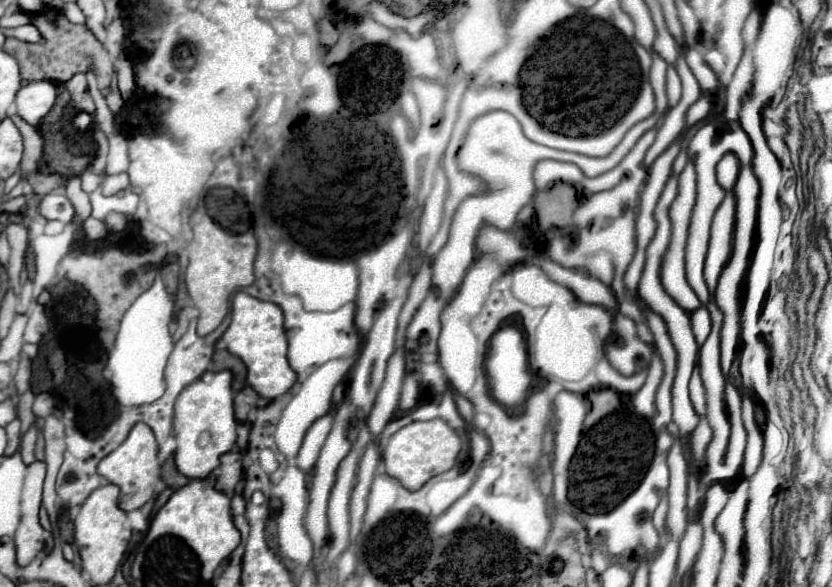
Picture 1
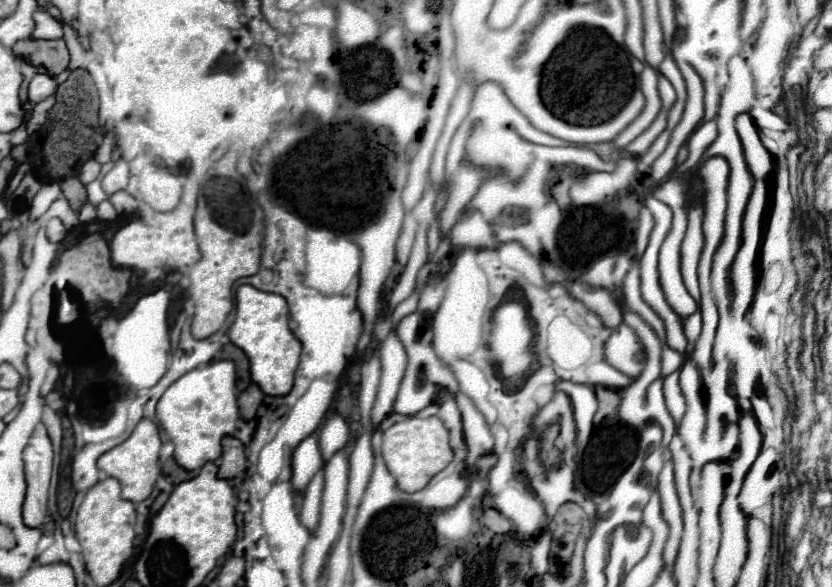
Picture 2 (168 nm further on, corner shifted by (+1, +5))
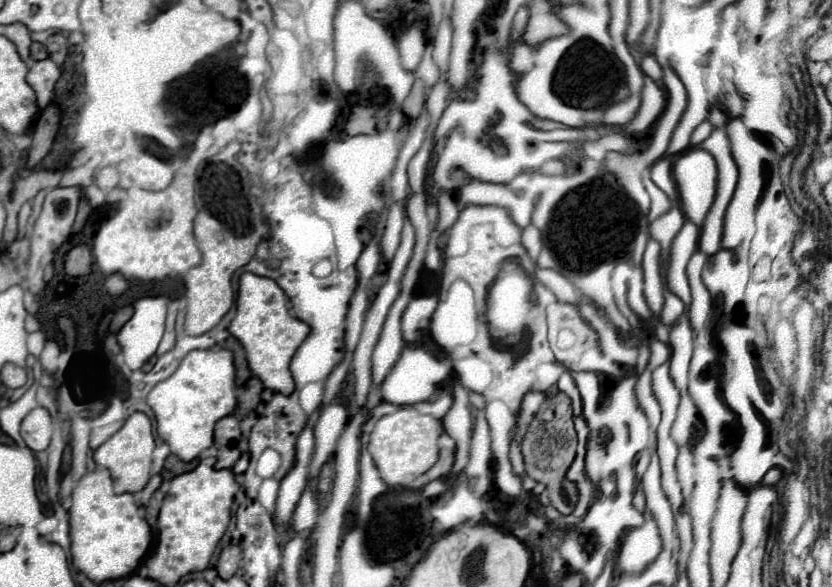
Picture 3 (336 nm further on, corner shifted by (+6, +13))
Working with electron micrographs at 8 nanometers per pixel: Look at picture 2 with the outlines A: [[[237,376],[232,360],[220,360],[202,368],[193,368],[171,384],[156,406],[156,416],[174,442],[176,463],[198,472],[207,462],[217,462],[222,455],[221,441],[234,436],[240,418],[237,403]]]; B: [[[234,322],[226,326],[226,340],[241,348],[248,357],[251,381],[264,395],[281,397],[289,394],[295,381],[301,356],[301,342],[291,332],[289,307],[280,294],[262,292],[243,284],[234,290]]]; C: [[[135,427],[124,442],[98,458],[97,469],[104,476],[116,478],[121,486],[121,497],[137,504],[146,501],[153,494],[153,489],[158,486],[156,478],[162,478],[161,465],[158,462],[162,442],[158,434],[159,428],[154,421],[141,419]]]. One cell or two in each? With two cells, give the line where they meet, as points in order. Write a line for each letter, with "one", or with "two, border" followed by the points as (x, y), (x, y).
A: one
B: one
C: one

